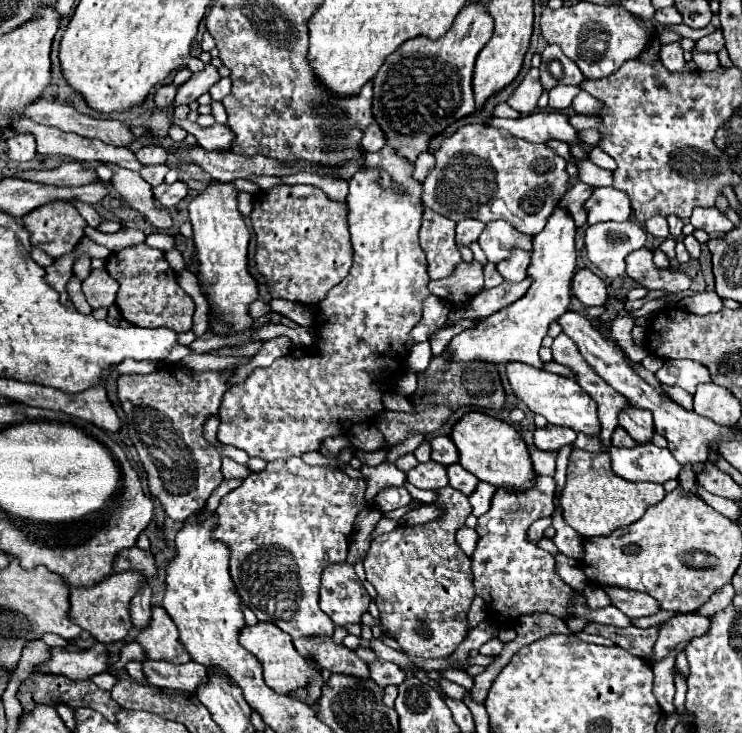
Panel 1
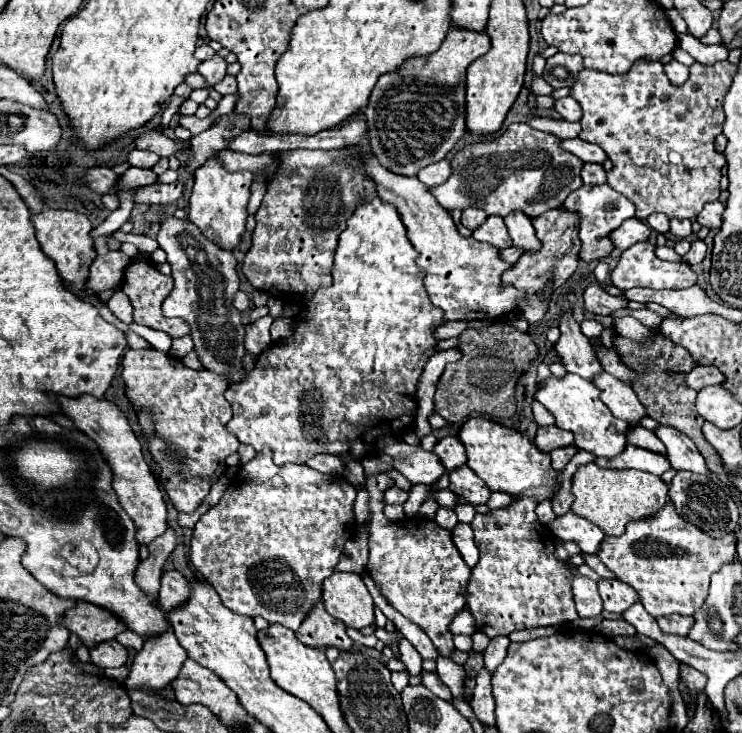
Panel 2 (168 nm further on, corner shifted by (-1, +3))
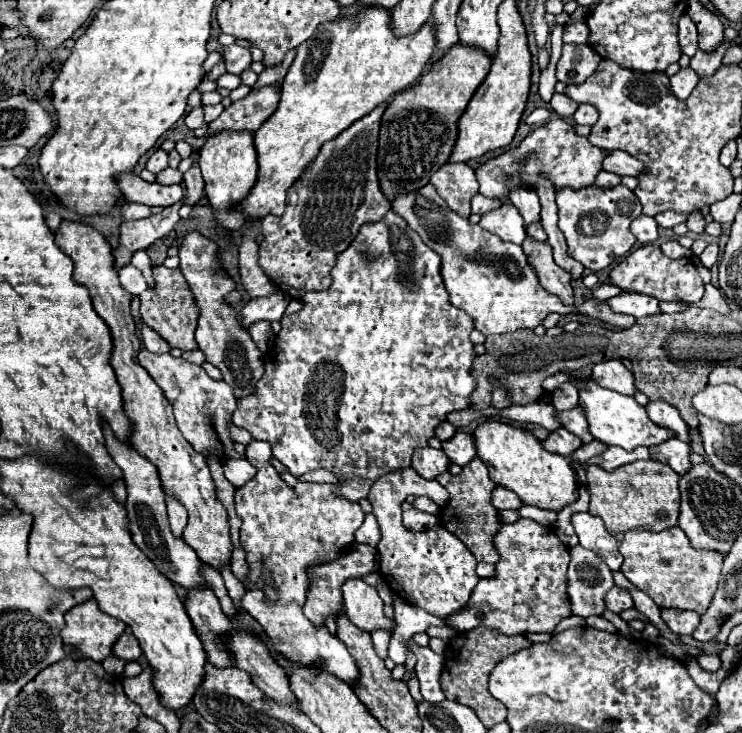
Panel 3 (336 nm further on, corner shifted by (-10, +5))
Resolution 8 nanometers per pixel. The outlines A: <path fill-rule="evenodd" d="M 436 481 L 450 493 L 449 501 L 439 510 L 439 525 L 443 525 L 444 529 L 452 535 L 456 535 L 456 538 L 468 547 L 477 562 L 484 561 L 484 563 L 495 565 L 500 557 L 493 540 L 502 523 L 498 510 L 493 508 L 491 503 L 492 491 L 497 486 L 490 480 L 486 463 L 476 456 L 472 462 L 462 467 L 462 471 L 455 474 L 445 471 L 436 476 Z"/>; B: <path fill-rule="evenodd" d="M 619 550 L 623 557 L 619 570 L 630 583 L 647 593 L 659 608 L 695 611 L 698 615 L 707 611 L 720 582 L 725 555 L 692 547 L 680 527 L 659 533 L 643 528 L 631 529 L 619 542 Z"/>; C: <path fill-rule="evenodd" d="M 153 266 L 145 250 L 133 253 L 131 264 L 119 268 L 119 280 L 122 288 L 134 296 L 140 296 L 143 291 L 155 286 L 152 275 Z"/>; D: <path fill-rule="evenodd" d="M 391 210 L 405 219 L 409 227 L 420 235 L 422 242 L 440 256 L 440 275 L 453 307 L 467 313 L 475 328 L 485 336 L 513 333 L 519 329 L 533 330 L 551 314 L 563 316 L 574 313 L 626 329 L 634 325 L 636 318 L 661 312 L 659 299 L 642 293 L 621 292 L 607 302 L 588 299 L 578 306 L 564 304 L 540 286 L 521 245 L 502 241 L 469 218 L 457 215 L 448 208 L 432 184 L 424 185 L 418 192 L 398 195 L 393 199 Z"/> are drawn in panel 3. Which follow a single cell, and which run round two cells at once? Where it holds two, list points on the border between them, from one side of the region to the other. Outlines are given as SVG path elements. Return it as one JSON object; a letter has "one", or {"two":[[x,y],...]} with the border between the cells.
{"A":"one","B":"one","C":{"two":[[130,264],[133,264],[141,272],[147,288]]},"D":{"two":[[607,301],[607,304],[614,310],[631,314],[635,318]]}}

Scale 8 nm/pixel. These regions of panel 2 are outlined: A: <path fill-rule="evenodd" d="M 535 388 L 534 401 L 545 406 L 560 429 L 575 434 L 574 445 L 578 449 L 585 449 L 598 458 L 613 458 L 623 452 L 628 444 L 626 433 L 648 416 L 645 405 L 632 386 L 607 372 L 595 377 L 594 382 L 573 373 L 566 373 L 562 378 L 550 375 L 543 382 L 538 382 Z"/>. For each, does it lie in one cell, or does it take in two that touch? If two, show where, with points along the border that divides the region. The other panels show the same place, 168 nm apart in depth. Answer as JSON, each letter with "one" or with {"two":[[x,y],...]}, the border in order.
{"A":{"two":[[594,382],[593,384],[599,391],[600,400],[610,412],[632,425]]}}

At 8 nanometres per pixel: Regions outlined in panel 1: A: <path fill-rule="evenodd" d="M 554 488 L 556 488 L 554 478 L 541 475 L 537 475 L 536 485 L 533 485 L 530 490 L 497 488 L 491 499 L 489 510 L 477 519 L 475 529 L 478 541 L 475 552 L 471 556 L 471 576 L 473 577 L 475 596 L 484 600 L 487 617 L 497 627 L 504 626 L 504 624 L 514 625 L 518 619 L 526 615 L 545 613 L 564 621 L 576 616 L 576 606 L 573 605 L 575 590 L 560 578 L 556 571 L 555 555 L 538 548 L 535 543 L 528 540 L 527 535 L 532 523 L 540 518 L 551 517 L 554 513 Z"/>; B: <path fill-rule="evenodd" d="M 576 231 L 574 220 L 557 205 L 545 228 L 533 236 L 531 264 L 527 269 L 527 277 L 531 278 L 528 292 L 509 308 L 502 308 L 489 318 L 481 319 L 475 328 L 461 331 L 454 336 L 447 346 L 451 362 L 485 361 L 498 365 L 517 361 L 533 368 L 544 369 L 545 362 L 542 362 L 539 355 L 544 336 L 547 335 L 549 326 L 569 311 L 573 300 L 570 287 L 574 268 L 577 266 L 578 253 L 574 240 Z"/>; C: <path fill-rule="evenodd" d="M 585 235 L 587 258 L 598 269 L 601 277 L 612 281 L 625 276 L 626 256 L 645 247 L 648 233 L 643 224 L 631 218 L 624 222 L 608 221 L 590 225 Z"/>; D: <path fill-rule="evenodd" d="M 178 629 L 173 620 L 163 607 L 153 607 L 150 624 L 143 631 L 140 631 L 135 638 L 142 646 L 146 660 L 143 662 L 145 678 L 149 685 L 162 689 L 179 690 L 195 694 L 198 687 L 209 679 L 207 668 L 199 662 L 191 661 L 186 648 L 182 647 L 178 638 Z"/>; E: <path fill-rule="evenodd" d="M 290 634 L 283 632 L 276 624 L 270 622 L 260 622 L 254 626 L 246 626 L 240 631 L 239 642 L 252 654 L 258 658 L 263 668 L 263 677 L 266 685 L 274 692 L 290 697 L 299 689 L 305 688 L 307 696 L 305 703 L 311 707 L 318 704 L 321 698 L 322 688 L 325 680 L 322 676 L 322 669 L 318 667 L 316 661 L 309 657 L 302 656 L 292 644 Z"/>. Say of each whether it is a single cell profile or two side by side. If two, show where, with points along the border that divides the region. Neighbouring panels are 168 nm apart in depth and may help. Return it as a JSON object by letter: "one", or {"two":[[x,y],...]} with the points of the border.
{"A":"one","B":"one","C":"one","D":{"two":[[146,659],[163,659],[172,663],[190,661]]},"E":"one"}

